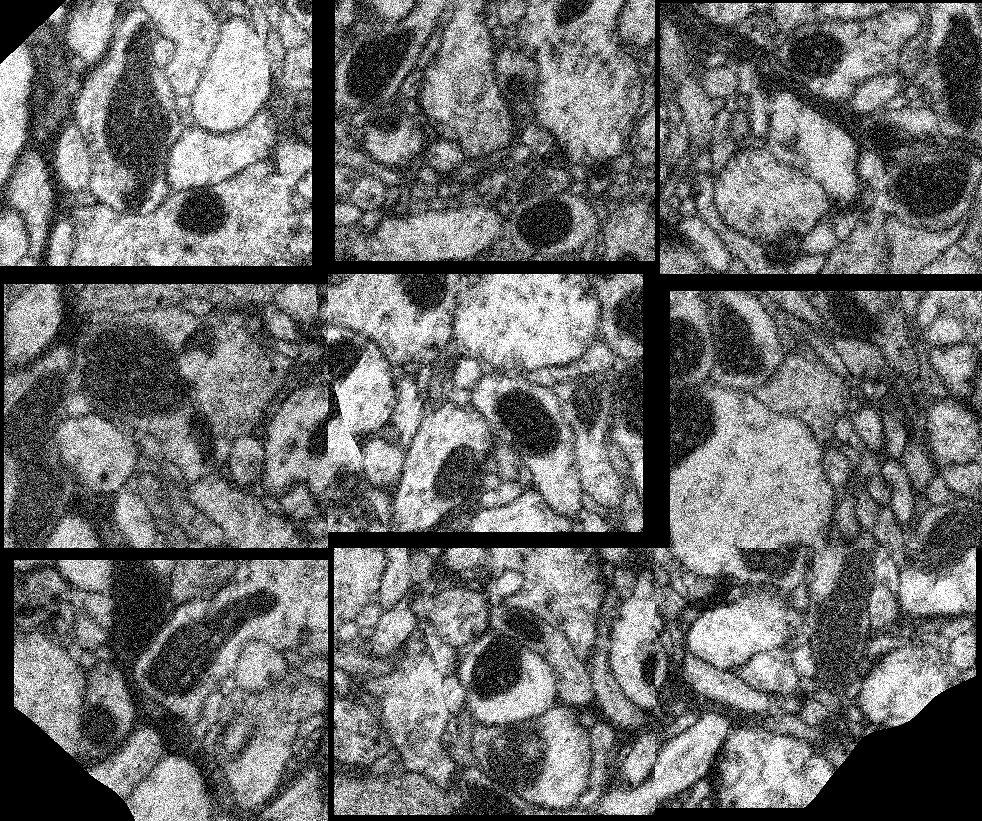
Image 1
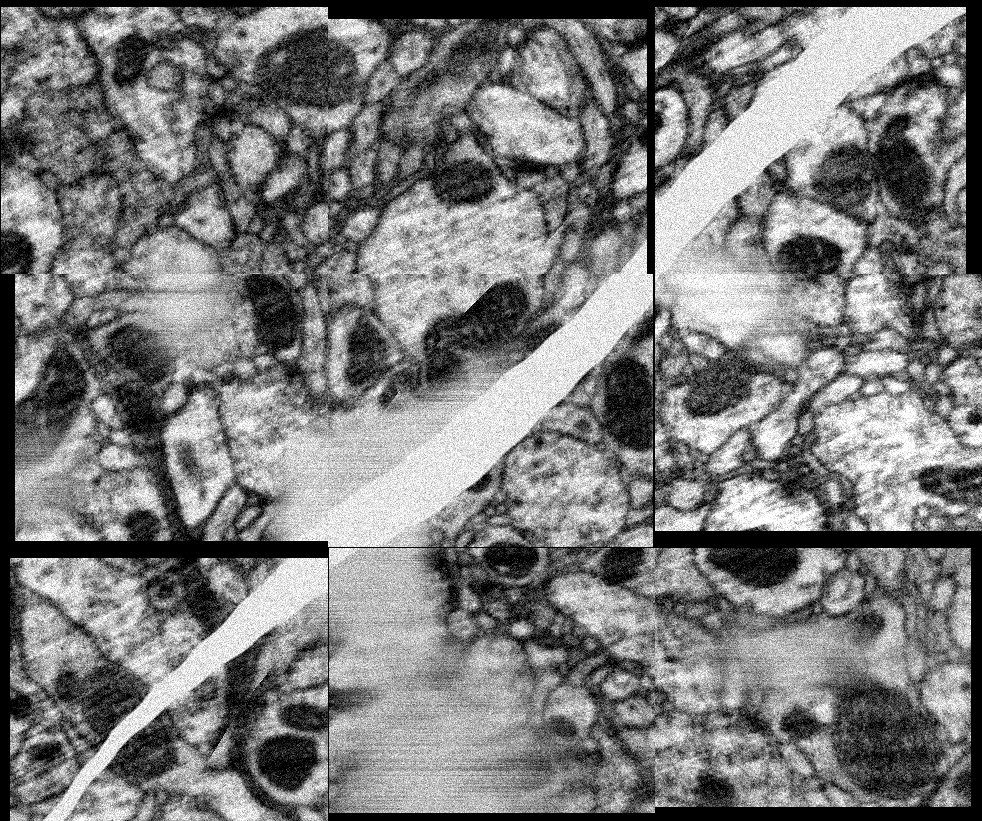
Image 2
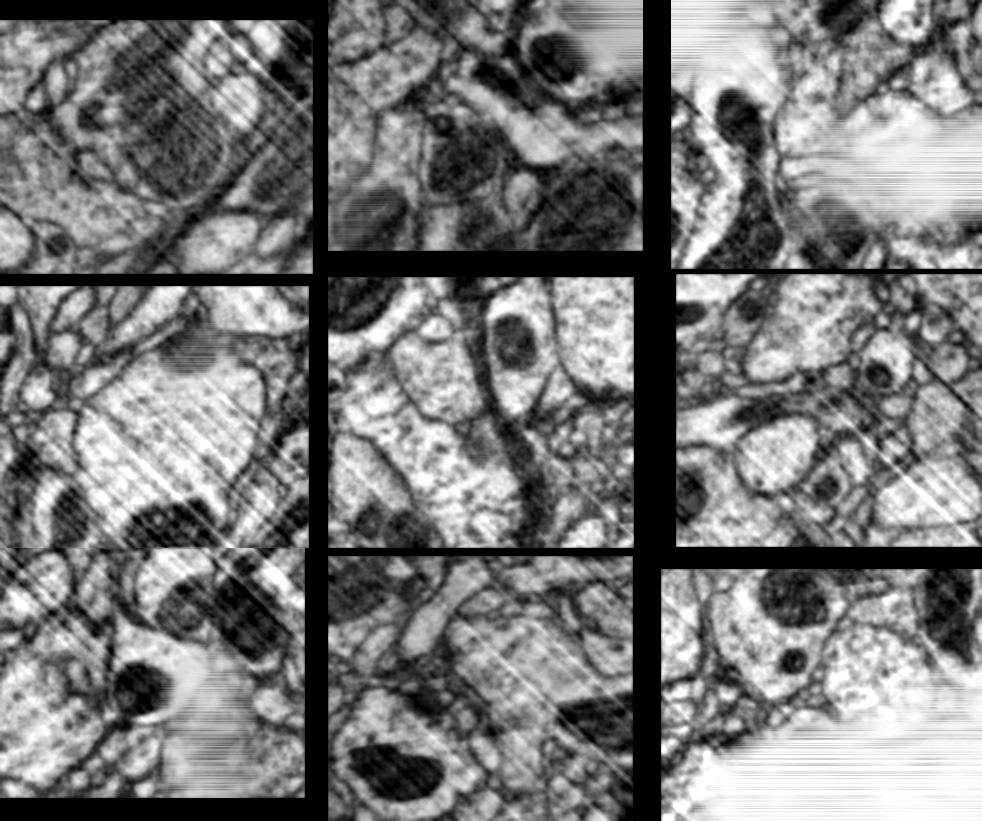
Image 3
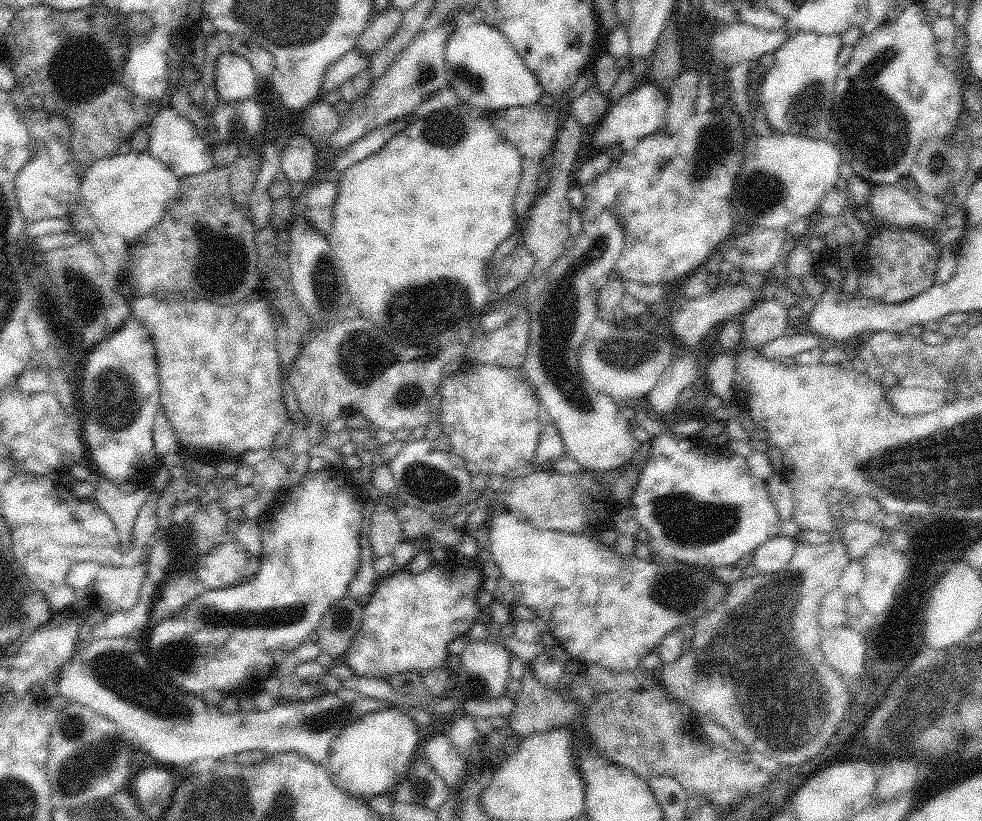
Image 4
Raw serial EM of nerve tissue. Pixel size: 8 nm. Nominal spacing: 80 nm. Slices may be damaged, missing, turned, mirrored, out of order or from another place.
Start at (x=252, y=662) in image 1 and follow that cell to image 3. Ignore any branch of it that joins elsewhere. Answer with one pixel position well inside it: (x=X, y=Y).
(x=612, y=656)

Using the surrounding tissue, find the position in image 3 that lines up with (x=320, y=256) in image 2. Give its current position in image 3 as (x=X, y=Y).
(x=27, y=425)

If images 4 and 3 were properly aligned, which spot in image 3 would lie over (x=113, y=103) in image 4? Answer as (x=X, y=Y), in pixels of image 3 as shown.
(x=875, y=39)

